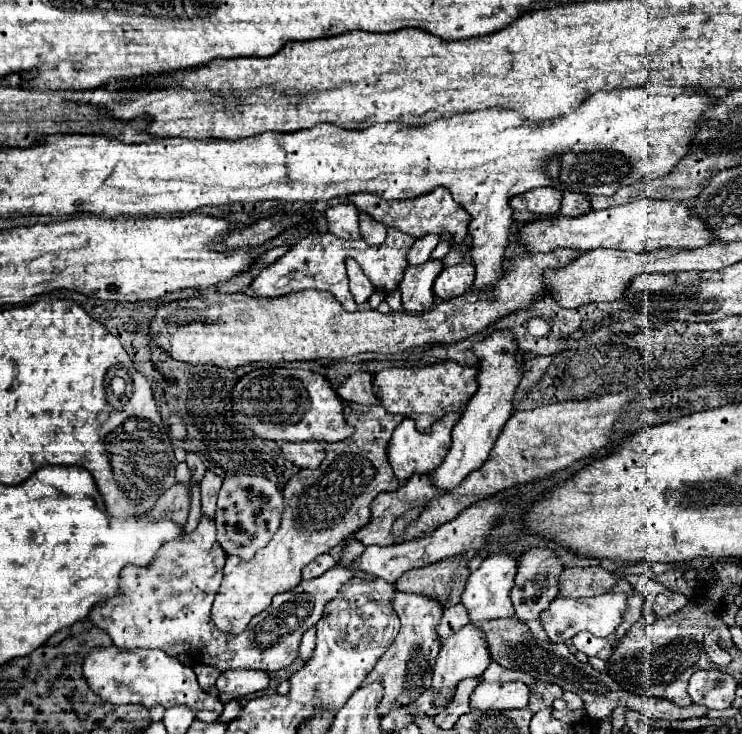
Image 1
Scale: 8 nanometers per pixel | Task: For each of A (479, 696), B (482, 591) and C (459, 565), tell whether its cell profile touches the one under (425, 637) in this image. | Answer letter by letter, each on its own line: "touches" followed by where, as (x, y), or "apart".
A: apart
B: apart
C: touches (425, 596)

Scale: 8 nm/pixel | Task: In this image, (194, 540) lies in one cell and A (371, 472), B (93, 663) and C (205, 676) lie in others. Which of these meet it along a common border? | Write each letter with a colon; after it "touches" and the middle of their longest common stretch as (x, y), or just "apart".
A: touches (253, 617)
B: touches (143, 648)
C: touches (209, 666)

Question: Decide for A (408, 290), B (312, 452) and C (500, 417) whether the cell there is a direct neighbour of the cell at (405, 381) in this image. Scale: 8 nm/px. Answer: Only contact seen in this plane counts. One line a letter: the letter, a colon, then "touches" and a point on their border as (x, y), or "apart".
A: apart
B: apart
C: touches (477, 387)

